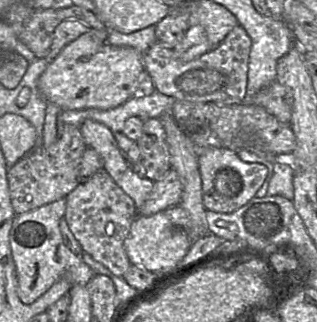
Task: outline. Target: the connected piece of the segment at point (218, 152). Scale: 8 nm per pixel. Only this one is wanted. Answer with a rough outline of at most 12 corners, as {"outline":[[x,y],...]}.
{"outline":[[199,147],[204,206],[232,213],[255,197],[266,166]]}

